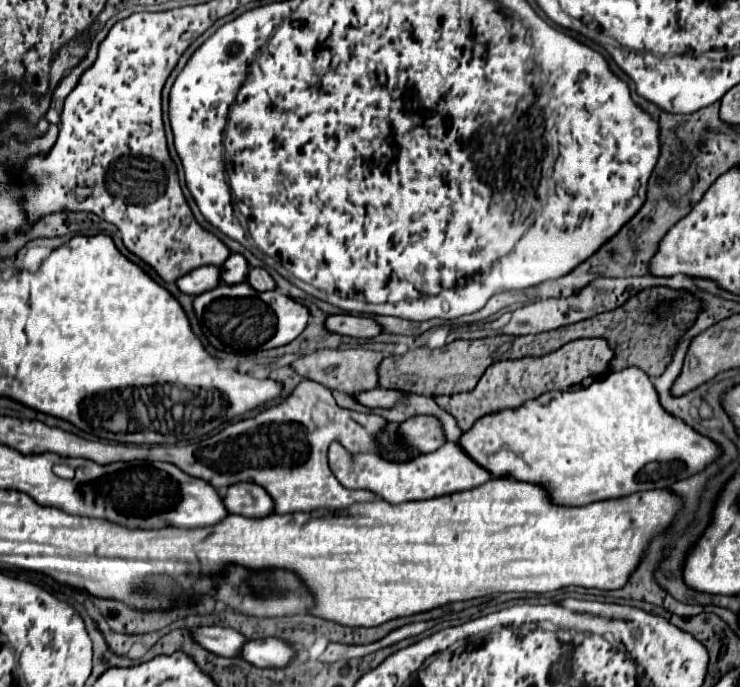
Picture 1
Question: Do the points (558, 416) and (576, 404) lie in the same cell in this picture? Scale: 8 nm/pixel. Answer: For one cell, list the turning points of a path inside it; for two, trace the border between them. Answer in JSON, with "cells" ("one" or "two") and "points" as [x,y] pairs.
{"cells":"one","points":[[567,412]]}

